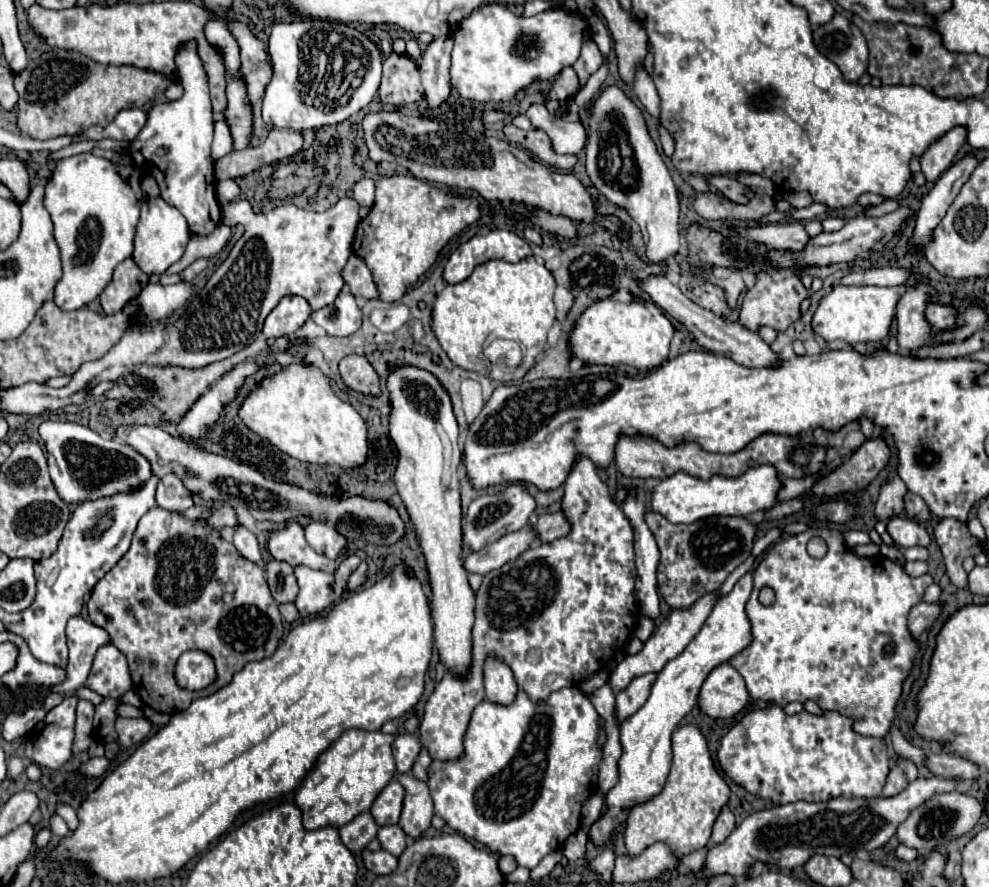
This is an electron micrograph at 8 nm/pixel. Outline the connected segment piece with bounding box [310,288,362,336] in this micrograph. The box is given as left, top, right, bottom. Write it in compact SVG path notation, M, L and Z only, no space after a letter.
M344 288L330 306L312 312L310 318L330 336L350 336L360 328L362 312L356 304L356 298Z

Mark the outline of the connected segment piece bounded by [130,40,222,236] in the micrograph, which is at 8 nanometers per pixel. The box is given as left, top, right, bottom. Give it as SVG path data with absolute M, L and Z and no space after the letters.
M194 40L184 42L178 48L178 52L176 52L176 70L178 70L178 82L184 88L182 98L178 98L174 102L164 102L164 104L152 106L152 110L148 112L144 128L130 142L130 156L132 156L134 164L144 166L146 174L154 176L154 180L158 182L158 188L160 188L160 196L170 206L180 210L180 214L186 218L186 222L190 226L190 234L192 236L208 236L220 224L222 212L220 212L220 204L218 204L216 194L214 194L216 178L214 178L214 160L210 156L214 118L212 118L212 106L210 106L210 94L208 94L208 80L206 80L202 60L198 56L198 44Z

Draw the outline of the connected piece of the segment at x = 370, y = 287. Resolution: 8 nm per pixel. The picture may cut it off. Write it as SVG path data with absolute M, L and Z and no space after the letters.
M356 254L350 256L348 264L344 266L342 276L344 276L346 286L350 288L350 292L352 292L356 298L358 298L358 296L360 296L360 298L366 298L366 300L378 298L378 290L376 290L376 284L374 284L374 280L372 280L372 274L370 274L370 270L366 268L366 264L364 264Z

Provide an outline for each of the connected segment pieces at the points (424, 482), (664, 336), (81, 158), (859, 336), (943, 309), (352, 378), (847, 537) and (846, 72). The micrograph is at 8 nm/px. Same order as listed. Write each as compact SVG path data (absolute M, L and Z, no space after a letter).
M388 364L386 388L390 392L390 414L388 430L390 438L398 450L398 464L394 472L394 482L398 494L402 496L410 520L420 536L420 546L426 554L430 586L432 586L432 620L434 620L434 644L438 648L440 660L454 674L466 674L472 660L472 626L474 626L474 590L468 584L468 574L462 568L462 530L460 530L460 480L458 466L462 462L462 448L458 442L458 422L452 412L452 402L440 380L422 368L412 364Z
M618 289L609 298L594 302L582 312L570 332L568 348L572 356L586 364L624 368L628 375L634 376L654 370L668 360L672 336L674 326L654 302L640 302L628 290Z
M88 152L56 162L56 168L46 184L44 206L54 222L54 236L64 268L54 296L58 308L78 310L90 304L106 288L114 268L132 256L134 228L144 200L140 182L142 168L134 164L120 166Z
M905 285L892 287L880 286L834 286L830 294L826 294L812 318L812 328L816 334L820 334L826 342L830 340L844 340L848 344L856 344L856 342L880 342L882 338L888 336L890 332L890 324L894 318L894 308L896 302L900 300L900 296L906 292Z
M930 302L930 306L926 306L926 322L930 322L930 326L934 326L934 330L952 330L954 322L958 318L958 312L946 304L934 304Z
M346 356L340 362L340 372L348 388L364 392L364 394L378 394L378 374L370 366L370 362L364 356Z
M846 530L846 532L844 532L844 542L846 542L850 548L854 548L854 546L860 546L860 544L868 544L870 538L868 538L868 534L862 532L862 530Z
M834 14L834 18L818 26L812 36L818 52L840 68L844 80L858 82L868 68L868 46L862 32L846 16Z

